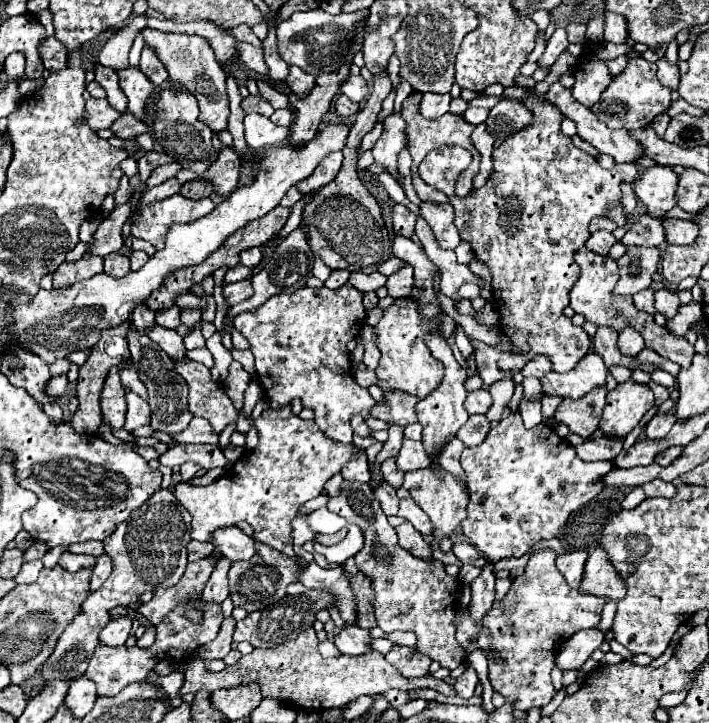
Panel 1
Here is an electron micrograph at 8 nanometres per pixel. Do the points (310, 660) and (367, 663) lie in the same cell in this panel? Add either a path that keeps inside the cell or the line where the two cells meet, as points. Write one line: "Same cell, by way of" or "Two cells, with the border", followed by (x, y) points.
Same cell, by way of (340, 673)

